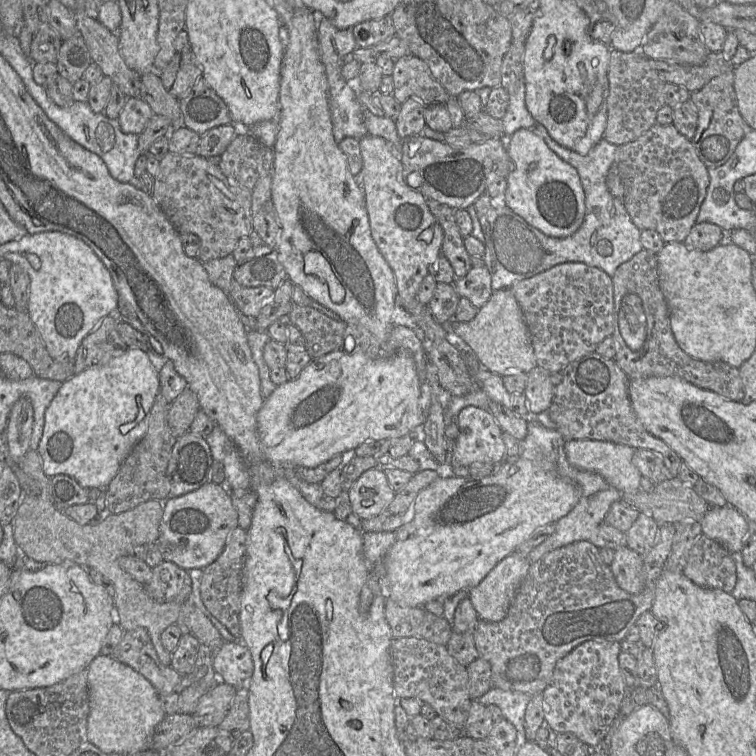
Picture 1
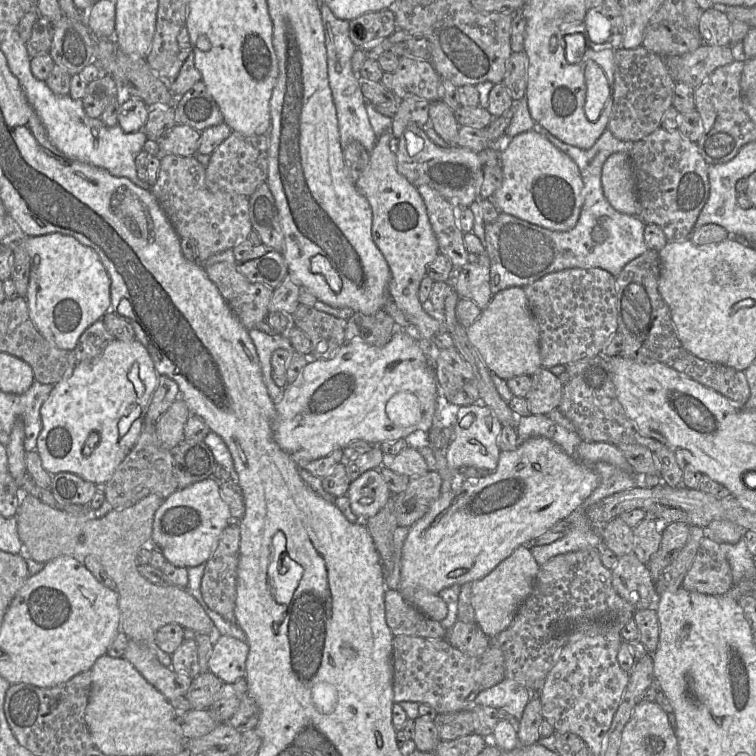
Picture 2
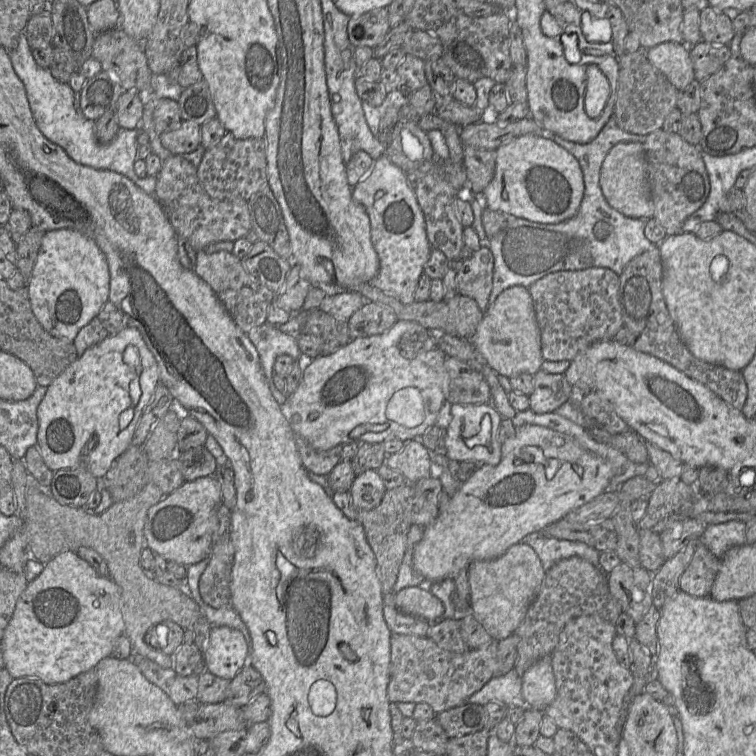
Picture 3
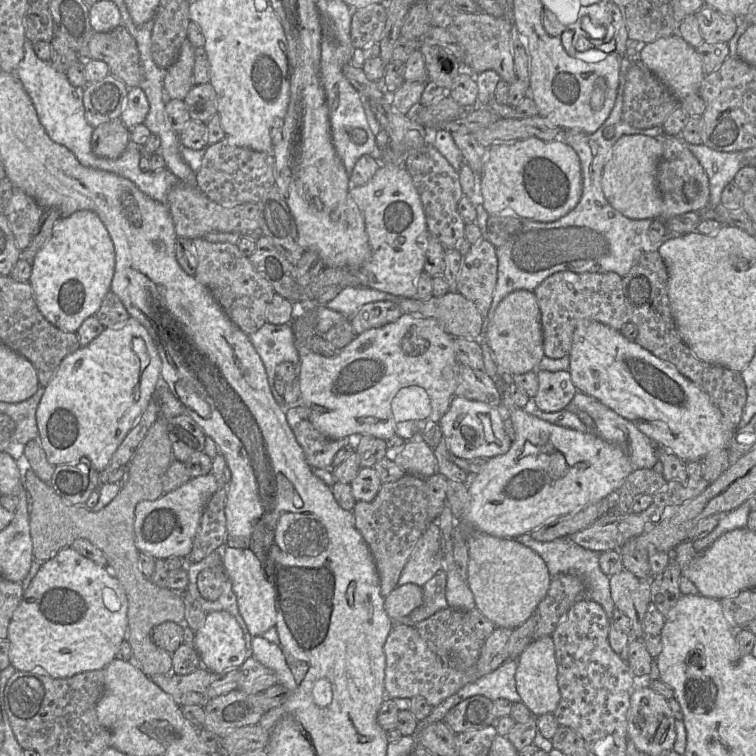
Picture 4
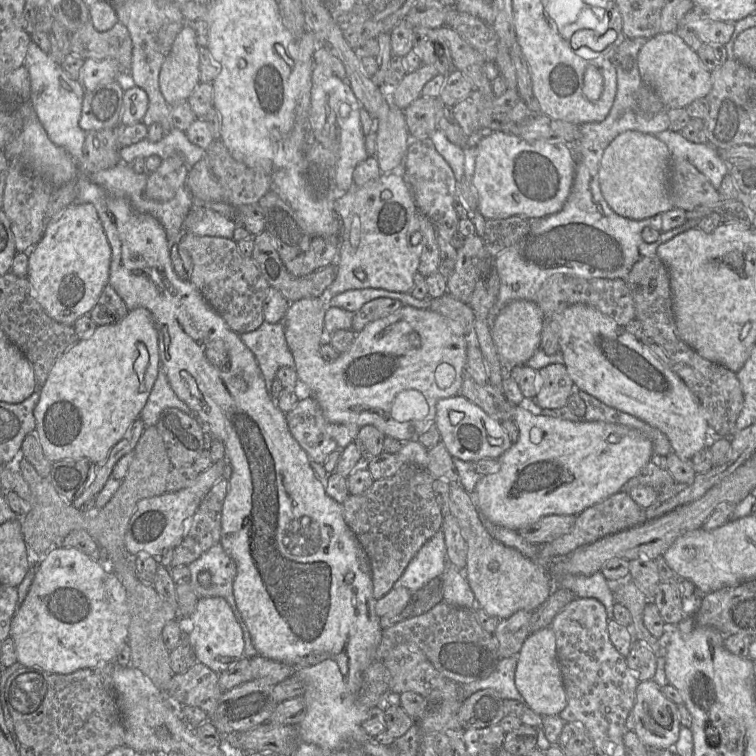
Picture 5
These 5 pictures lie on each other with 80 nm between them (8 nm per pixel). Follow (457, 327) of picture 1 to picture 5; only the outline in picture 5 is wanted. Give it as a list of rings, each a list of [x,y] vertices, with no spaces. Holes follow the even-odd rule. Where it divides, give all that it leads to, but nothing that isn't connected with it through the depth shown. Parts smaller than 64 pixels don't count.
[[[514,300],[496,316],[490,328],[493,343],[504,367],[524,365],[540,348],[543,315],[537,302]]]

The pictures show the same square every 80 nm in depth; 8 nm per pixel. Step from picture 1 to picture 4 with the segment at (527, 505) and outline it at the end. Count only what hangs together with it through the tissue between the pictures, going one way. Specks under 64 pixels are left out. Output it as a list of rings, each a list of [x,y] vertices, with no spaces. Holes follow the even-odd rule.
[[[499,369],[498,376],[501,383],[496,386],[501,394],[502,412],[512,421],[515,439],[507,453],[488,459],[483,470],[472,476],[467,484],[471,502],[466,521],[471,527],[498,538],[516,539],[529,534],[549,519],[579,511],[617,492],[634,471],[628,456],[619,447],[592,432],[582,433],[552,424],[515,406]]]

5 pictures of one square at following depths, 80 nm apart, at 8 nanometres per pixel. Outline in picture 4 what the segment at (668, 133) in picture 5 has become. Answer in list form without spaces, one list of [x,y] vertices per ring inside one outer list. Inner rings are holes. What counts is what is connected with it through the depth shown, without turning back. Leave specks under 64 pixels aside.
[[[686,144],[686,147],[697,159],[708,178],[708,207],[719,205],[724,187],[733,181],[735,174],[745,165],[743,153],[719,152],[703,144]]]

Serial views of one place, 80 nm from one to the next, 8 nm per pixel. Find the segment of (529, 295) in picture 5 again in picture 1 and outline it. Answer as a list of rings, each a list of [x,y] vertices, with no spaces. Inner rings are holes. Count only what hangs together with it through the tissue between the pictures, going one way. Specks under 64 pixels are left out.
[[[537,122],[531,130],[562,160],[577,170],[585,193],[585,215],[579,229],[563,238],[544,234],[505,204],[494,204],[485,214],[479,216],[485,239],[483,260],[491,276],[492,292],[509,289],[519,281],[562,263],[582,262],[597,267],[613,277],[621,264],[629,261],[643,249],[640,240],[641,230],[632,222],[623,199],[613,197],[606,183],[619,146],[602,138],[588,154],[581,155],[558,144],[542,124]]]

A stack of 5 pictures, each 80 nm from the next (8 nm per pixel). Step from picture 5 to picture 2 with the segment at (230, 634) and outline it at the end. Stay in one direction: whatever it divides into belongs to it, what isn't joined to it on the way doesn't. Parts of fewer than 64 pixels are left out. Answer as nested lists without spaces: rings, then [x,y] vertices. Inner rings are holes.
[[[226,635],[215,636],[209,671],[225,684],[234,683],[246,675],[248,653],[247,642]]]

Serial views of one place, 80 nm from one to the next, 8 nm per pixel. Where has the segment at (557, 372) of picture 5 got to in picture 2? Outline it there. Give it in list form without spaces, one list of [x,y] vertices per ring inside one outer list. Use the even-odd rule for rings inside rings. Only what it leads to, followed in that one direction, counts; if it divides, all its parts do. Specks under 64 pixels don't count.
[[[541,367],[531,376],[531,388],[525,399],[530,414],[547,415],[558,408],[563,392],[563,383],[558,376]]]

